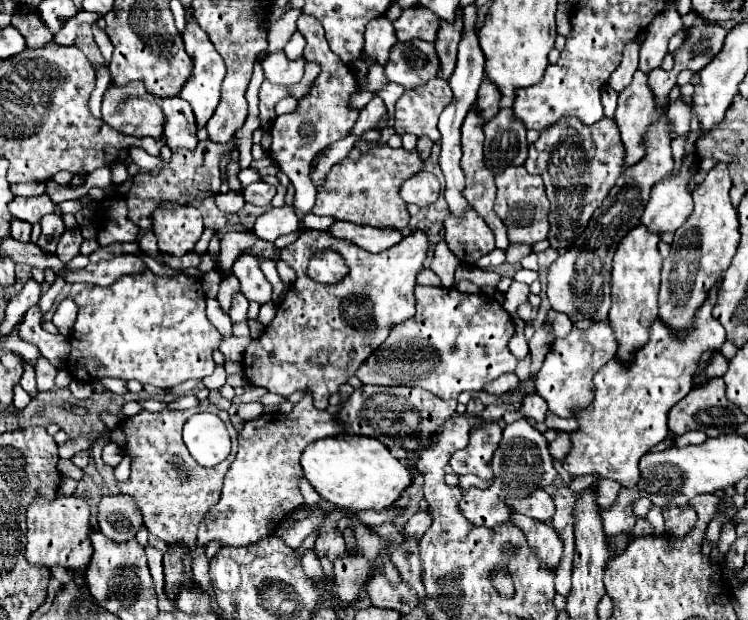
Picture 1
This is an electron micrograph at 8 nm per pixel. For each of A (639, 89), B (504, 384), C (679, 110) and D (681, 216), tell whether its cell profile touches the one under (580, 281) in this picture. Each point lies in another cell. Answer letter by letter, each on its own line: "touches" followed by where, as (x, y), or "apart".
A: touches (644, 143)
B: apart
C: touches (670, 124)
D: touches (649, 196)

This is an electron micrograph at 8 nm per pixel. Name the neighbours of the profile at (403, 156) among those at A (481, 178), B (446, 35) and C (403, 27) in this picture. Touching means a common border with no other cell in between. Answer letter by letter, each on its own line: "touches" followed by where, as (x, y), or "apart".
A: apart
B: apart
C: apart

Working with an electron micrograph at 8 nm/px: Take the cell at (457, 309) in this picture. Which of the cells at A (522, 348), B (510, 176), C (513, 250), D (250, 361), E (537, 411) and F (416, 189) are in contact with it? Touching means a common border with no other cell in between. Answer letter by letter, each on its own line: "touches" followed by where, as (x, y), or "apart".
A: touches (509, 349)
B: apart
C: apart
D: touches (391, 329)
E: apart
F: apart

